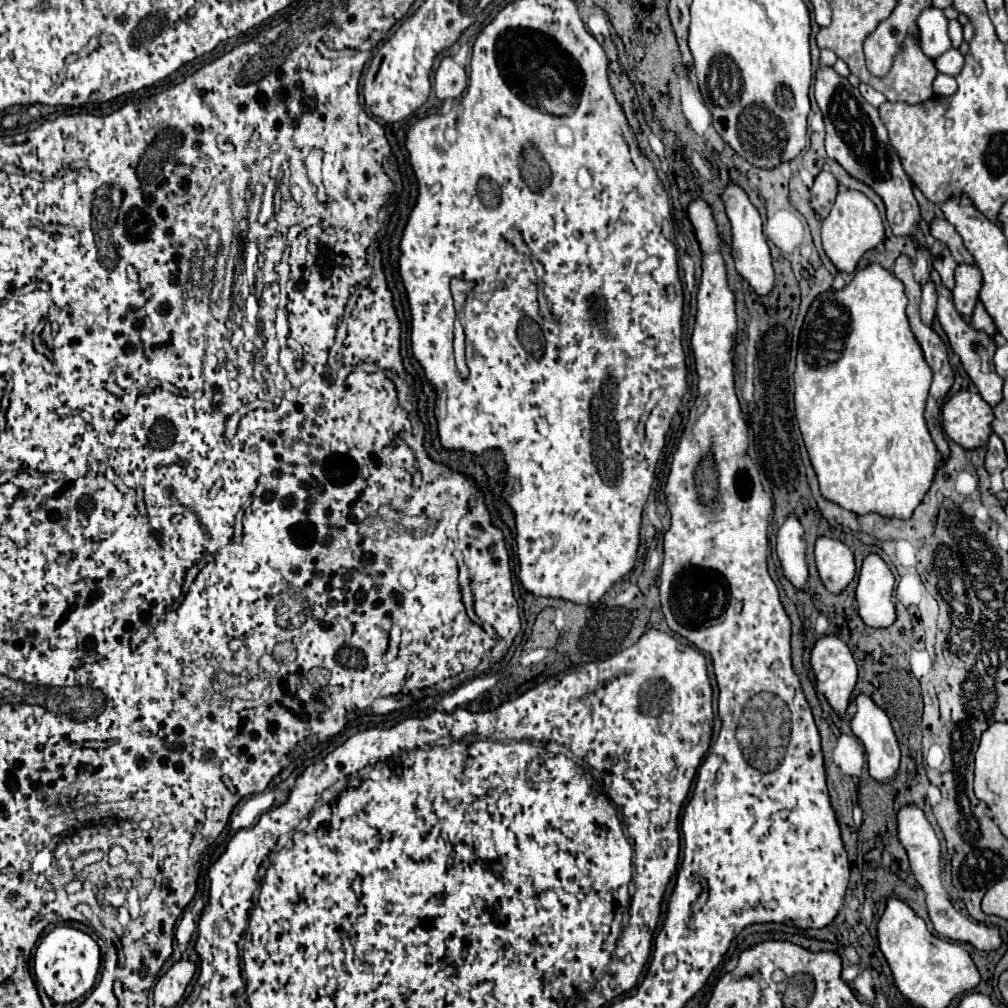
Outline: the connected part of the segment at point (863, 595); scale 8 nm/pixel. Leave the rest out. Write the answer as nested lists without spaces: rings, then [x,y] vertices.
[[[878,554],[866,556],[858,580],[856,602],[864,624],[892,626],[896,622],[896,602],[892,598],[894,576],[888,564]]]

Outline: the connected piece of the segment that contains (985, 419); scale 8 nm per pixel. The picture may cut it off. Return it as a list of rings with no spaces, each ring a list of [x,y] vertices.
[[[960,390],[942,408],[942,428],[948,438],[964,450],[976,450],[988,444],[994,414],[988,402],[970,390]]]

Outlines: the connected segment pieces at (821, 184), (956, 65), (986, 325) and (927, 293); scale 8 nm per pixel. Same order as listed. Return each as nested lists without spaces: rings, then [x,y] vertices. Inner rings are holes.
[[[820,172],[814,180],[814,186],[810,188],[810,204],[818,216],[818,220],[824,220],[830,214],[830,208],[834,204],[834,198],[838,194],[838,182],[830,172]]]
[[[950,48],[942,56],[938,56],[936,60],[936,68],[942,74],[950,74],[950,76],[958,76],[962,66],[964,66],[964,56],[956,48]]]
[[[978,300],[976,308],[974,308],[974,314],[972,314],[972,326],[976,330],[982,330],[982,332],[990,334],[990,336],[996,336],[998,334],[998,328],[996,328],[992,316],[988,316],[988,312],[986,312],[984,304],[980,304],[980,300]]]
[[[926,282],[922,286],[922,304],[920,304],[920,316],[924,324],[932,324],[936,314],[936,290],[932,282]]]

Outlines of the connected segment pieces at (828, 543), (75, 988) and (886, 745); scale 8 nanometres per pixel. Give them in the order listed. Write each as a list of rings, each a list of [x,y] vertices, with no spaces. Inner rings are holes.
[[[834,538],[816,540],[816,566],[824,588],[832,594],[840,594],[856,574],[850,548]]]
[[[60,926],[50,930],[42,938],[34,954],[34,974],[38,984],[44,988],[48,998],[62,1004],[82,998],[94,986],[98,968],[100,968],[98,944],[86,932],[70,926]]]
[[[858,696],[856,706],[858,706],[858,710],[856,710],[850,726],[852,726],[852,732],[864,744],[866,760],[868,760],[868,772],[878,782],[890,782],[898,774],[898,768],[900,768],[900,748],[898,748],[892,724],[890,724],[888,716],[884,714],[884,710],[880,710],[868,696]]]

